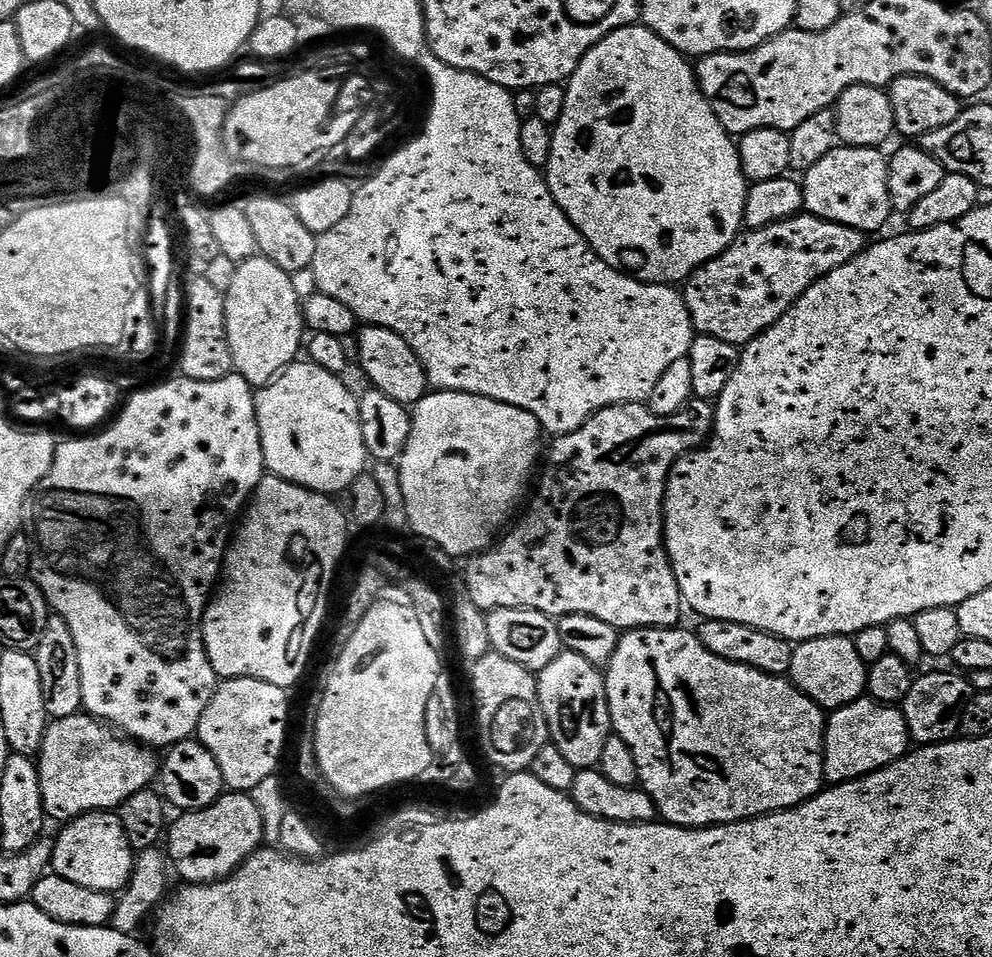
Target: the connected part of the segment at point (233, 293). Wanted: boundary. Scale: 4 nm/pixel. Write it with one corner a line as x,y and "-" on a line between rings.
259,254
239,261
234,282
230,282
230,290
224,293
224,313
235,375
246,378
253,389
266,387
281,372
297,363
299,356
296,355
299,352
301,355
306,340
306,325
302,301
294,294
289,272

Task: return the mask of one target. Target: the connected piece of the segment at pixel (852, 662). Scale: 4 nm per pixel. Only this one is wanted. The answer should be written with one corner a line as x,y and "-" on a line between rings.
823,636
813,640
802,640
793,647
792,653
794,662
790,662
788,676
793,686
802,694
809,696
819,708
835,710
847,704
853,704
855,700
861,699
865,695
868,686
868,665
862,662
862,658
858,658
858,650
851,638

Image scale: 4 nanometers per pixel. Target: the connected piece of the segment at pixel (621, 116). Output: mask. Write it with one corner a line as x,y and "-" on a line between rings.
629,26
614,30
605,40
599,40
584,55
574,75
566,82
566,106
562,110
562,118
552,130
552,153
548,159
546,179
550,194
554,194
554,202
574,222
574,226
586,238
586,242
605,262
641,280
644,284
666,284
680,286
692,273
718,258
736,241
744,228
744,207
750,181
744,176
740,165
740,149
731,132
727,132
712,113
712,104
704,97
704,91
696,80
696,74
689,57
674,46
670,46
658,34
654,34
646,26

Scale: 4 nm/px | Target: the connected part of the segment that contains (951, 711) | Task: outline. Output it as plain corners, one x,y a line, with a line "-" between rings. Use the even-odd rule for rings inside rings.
956,670
951,671
917,675
910,686
910,694
906,694
902,711
906,718
908,735
917,745
943,744
960,732
962,714
972,700
974,689
967,675

